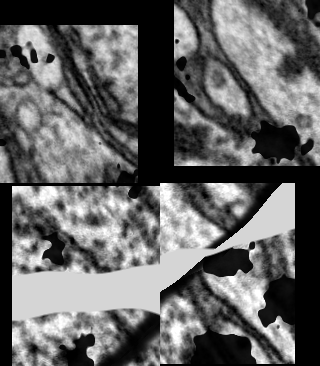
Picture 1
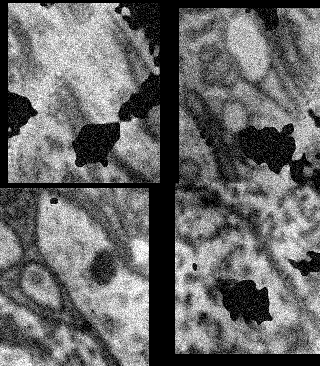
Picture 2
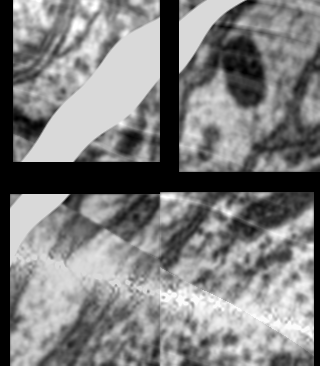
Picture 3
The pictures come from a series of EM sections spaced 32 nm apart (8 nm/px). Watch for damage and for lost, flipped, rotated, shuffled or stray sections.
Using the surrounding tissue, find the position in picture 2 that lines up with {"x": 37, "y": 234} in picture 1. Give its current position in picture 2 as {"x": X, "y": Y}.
{"x": 200, "y": 204}

